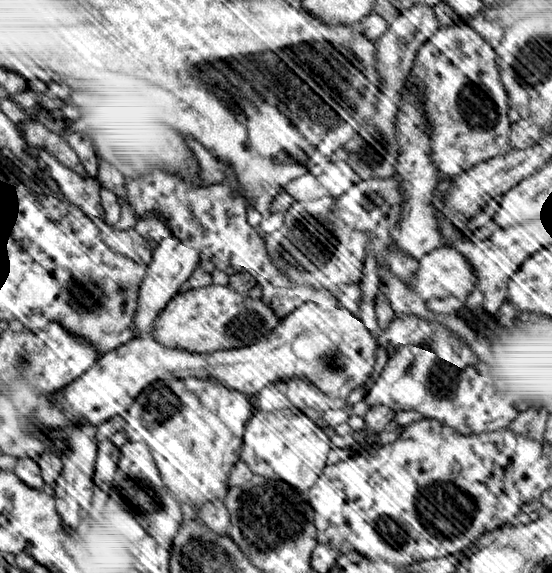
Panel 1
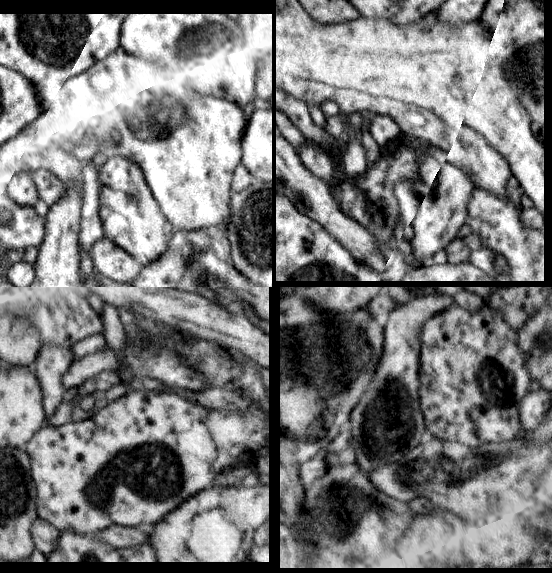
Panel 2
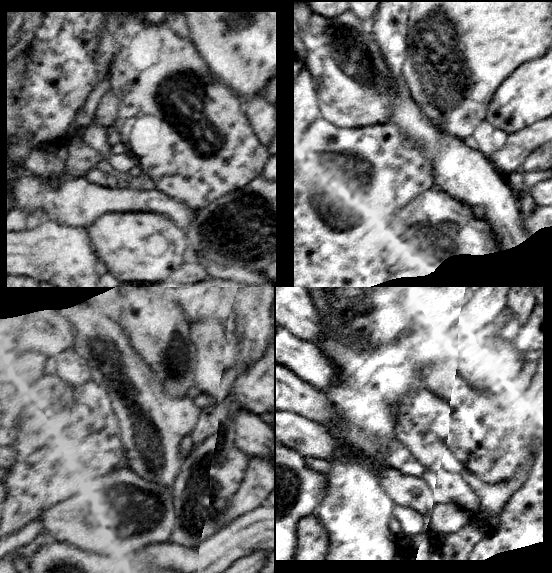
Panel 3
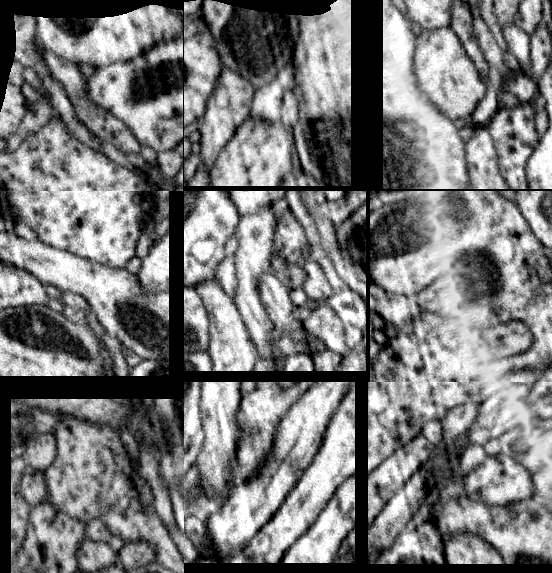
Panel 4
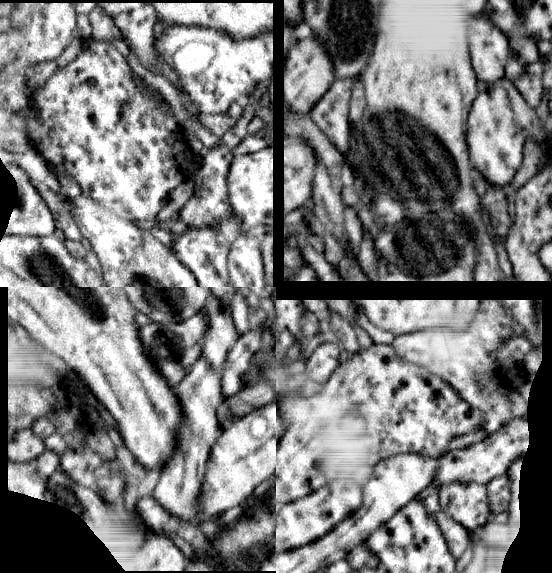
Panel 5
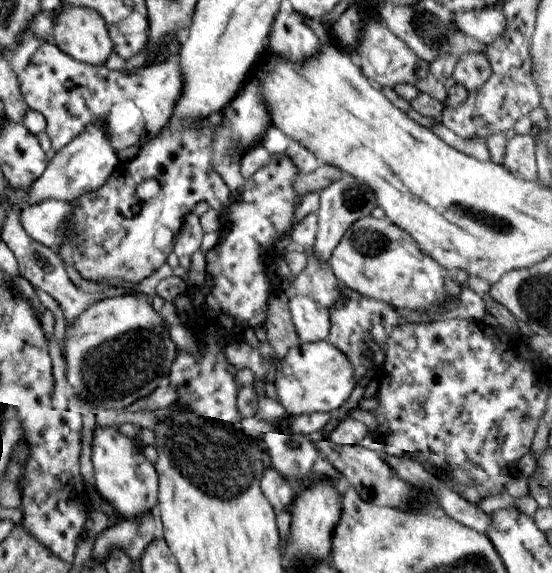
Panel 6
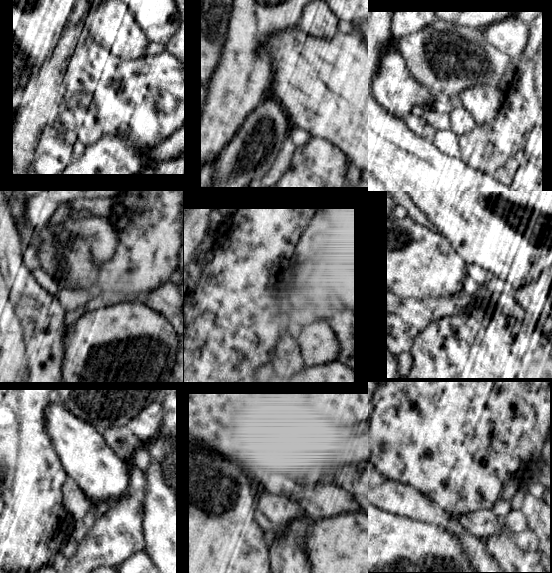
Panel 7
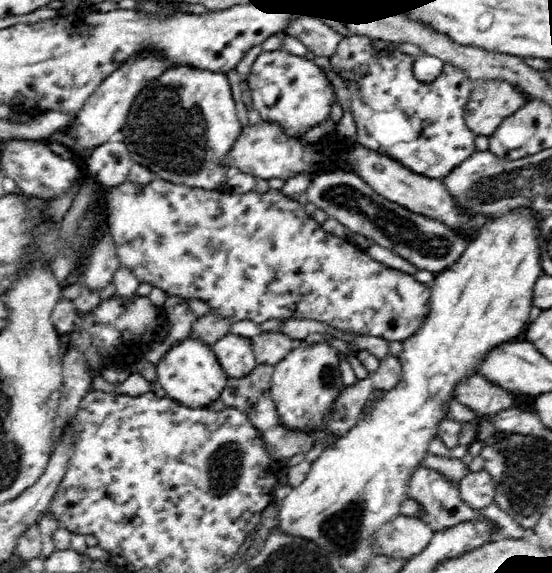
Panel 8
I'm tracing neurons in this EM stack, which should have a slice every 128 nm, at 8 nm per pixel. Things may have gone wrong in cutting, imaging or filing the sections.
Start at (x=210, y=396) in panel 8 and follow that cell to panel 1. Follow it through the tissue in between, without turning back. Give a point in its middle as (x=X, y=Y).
(x=294, y=449)

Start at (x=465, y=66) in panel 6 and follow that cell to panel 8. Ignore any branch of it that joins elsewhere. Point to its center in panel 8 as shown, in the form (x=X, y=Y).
(x=476, y=488)

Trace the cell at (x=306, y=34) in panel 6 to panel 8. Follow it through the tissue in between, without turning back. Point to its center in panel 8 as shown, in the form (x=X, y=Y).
(x=549, y=291)

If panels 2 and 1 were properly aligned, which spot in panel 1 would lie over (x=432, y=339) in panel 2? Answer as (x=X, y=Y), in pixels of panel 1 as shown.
(x=414, y=64)

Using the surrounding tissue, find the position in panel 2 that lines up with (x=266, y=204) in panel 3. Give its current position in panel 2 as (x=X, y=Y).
(x=24, y=528)

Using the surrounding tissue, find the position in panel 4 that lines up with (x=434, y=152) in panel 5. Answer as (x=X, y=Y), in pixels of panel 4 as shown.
(x=405, y=126)

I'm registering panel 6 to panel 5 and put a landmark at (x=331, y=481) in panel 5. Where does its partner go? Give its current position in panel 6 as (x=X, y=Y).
(x=148, y=130)

